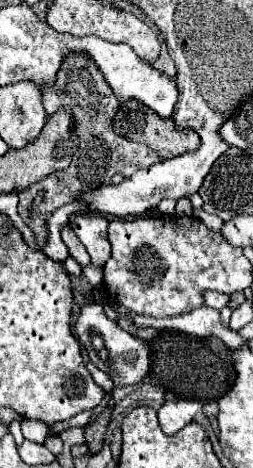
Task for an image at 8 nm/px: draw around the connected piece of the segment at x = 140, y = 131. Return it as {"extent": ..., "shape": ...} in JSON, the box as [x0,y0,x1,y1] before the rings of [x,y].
{"extent":[113,100,201,158],"shape":[[[129,100],[129,102],[123,102],[113,118],[113,130],[117,134],[123,134],[123,136],[129,136],[129,122],[131,122],[131,140],[133,142],[139,142],[139,144],[145,144],[149,148],[153,148],[153,152],[157,152],[161,158],[175,158],[175,156],[181,156],[185,152],[193,152],[199,148],[201,140],[199,140],[199,134],[191,128],[185,128],[185,130],[177,130],[171,122],[171,118],[159,118],[149,106],[141,104],[141,102],[135,102],[135,100]]]}

